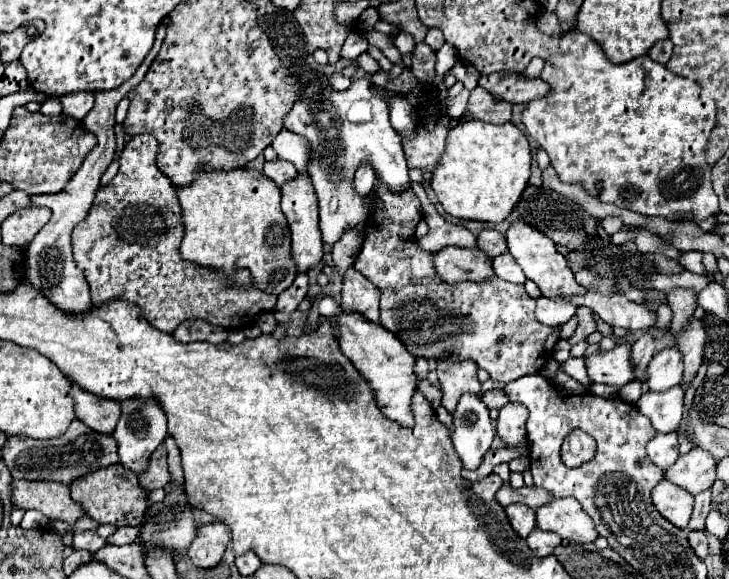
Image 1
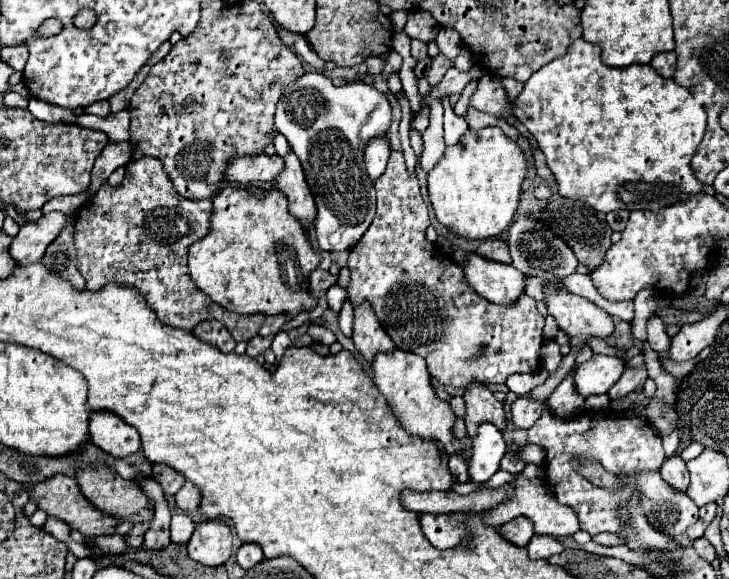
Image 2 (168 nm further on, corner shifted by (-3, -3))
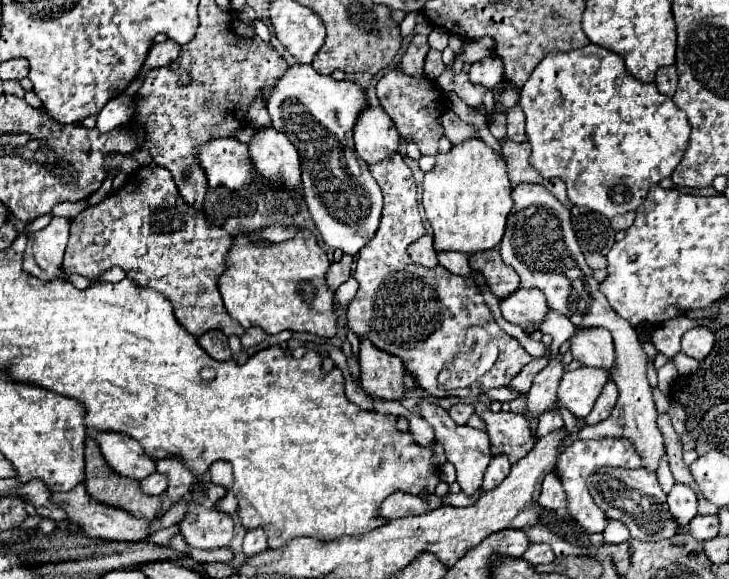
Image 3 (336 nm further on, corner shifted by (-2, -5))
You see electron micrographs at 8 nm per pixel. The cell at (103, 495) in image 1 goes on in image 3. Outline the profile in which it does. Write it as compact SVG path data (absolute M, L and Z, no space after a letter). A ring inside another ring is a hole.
M87 436L87 440L85 440L85 466L87 466L85 488L95 500L99 500L103 504L109 504L109 506L123 508L123 510L127 510L127 512L131 512L133 516L139 516L139 518L149 518L151 520L153 516L159 516L161 498L159 496L147 496L145 492L141 492L137 480L119 476L115 470L111 470L111 466L105 462L105 458L99 450L99 444L95 442L93 436Z

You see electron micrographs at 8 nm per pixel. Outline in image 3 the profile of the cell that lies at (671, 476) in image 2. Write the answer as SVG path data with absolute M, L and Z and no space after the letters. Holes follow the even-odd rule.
M675 484L667 496L669 512L675 516L679 528L685 528L697 516L697 496L685 484Z

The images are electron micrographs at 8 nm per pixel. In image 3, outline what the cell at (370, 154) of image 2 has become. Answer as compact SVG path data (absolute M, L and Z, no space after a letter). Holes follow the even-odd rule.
M367 106L355 122L353 140L357 154L365 162L373 164L397 150L399 132L389 114L381 106Z

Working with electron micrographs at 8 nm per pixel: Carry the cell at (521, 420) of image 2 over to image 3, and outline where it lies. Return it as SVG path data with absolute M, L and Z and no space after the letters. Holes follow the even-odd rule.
M557 356L557 358L549 358L549 364L535 376L533 386L527 394L529 410L535 416L551 410L551 404L555 402L555 392L557 392L557 386L559 386L563 372L565 370L561 364L561 356Z

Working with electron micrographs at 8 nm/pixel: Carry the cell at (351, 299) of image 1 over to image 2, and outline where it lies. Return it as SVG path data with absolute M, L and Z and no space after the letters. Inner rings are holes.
M362 302L360 306L354 308L352 342L356 350L366 358L366 362L372 362L374 354L378 352L394 350L394 342L388 338L386 330L380 326L380 320L376 318L370 302Z

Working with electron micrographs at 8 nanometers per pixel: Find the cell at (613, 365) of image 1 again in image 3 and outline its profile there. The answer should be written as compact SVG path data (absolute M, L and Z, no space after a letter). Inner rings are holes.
M579 368L565 372L557 390L555 410L567 408L575 418L585 418L607 380L607 372L599 368Z

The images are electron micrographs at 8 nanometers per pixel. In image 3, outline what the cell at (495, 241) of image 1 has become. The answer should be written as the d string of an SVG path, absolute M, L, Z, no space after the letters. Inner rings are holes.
M497 248L471 254L469 264L475 272L483 274L485 284L499 300L503 300L503 296L511 296L511 292L515 292L515 288L521 286L519 276L513 272L511 266L507 266L501 260L501 254Z

